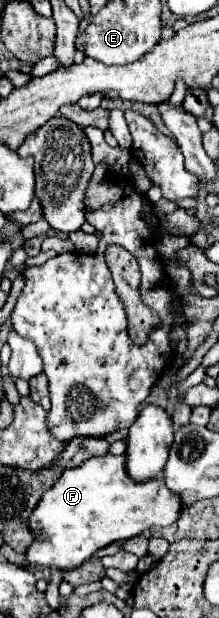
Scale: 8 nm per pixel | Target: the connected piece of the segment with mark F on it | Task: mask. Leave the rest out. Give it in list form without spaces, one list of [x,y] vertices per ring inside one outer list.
[[[110,453],[92,457],[78,467],[66,469],[52,489],[44,491],[34,507],[28,529],[34,533],[34,541],[24,553],[30,567],[56,567],[60,571],[80,567],[98,549],[140,535],[152,525],[168,527],[178,519],[180,497],[172,495],[164,487],[164,479],[152,479],[152,483],[132,483],[124,475],[124,455],[114,457]]]

